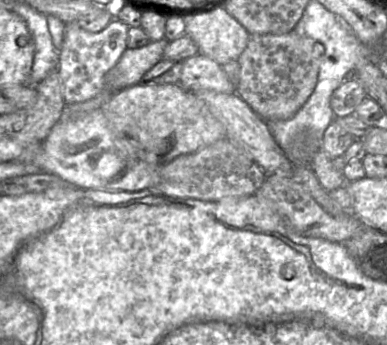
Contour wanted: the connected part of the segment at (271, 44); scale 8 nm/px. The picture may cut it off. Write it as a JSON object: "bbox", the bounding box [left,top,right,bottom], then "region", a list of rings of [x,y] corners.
{"bbox":[235,30,325,121],"region":[[[294,30],[282,35],[249,34],[248,44],[237,60],[240,79],[235,92],[264,121],[288,120],[301,109],[314,91],[324,53],[325,48],[320,42],[300,36]]]}

